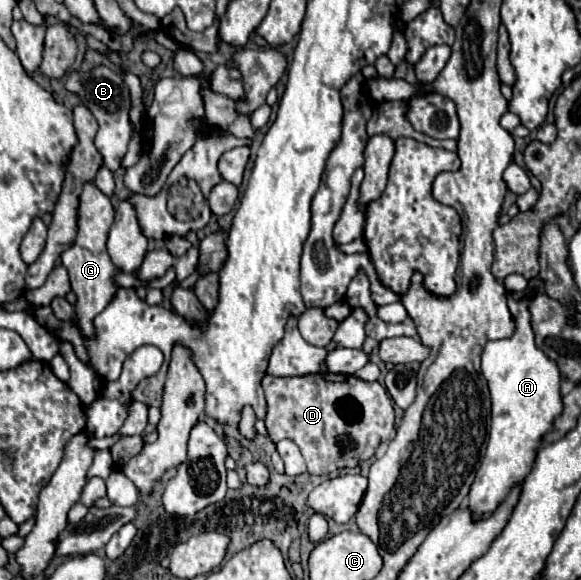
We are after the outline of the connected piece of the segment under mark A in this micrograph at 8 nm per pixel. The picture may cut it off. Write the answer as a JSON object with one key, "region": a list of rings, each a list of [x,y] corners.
{"region":[[[510,292],[508,308],[516,324],[514,334],[504,340],[488,342],[482,352],[482,376],[486,378],[490,390],[492,418],[486,454],[468,492],[468,510],[472,512],[474,520],[490,516],[500,502],[504,502],[510,490],[522,484],[532,470],[536,450],[544,434],[552,428],[554,418],[562,412],[560,372],[556,362],[534,344],[528,296],[524,292]]]}

